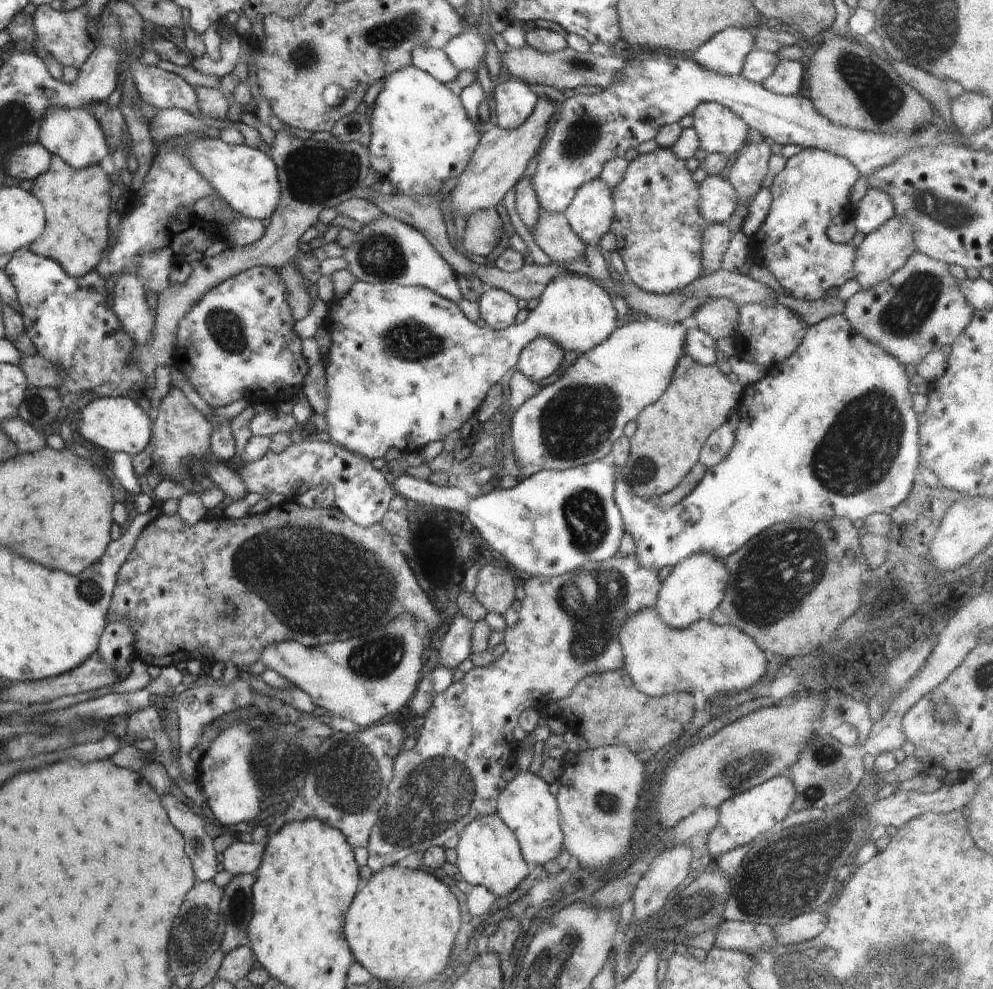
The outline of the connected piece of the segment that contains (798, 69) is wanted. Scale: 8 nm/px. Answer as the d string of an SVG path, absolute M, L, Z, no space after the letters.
M786 59L778 62L777 68L772 72L770 78L766 78L761 86L769 92L780 95L799 95L803 78L802 62Z

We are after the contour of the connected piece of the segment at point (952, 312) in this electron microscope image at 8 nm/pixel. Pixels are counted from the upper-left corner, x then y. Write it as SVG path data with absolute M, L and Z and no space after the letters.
M916 252L890 278L851 296L845 302L843 315L867 341L893 354L904 366L917 365L928 353L952 344L974 314L948 266Z

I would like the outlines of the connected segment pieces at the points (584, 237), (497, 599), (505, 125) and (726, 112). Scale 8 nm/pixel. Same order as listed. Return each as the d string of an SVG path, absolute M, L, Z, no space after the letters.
M594 178L580 186L568 209L563 212L572 232L588 246L598 246L601 238L610 230L615 212L611 195L608 186L600 178Z
M488 564L478 572L474 596L487 612L503 615L514 602L516 588L512 571L496 564Z
M513 78L494 86L493 94L497 125L504 130L514 130L524 125L539 100L533 88Z
M716 102L700 104L692 114L700 148L733 158L744 146L750 128L732 110Z

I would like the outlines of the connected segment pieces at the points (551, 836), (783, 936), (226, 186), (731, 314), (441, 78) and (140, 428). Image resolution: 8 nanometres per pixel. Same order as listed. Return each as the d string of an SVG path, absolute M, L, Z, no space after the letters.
M518 771L497 798L496 813L516 835L522 856L532 867L554 860L563 848L563 832L560 828L560 811L557 798L550 793L549 785L538 774Z
M810 912L810 914L802 914L786 924L770 927L773 930L774 940L788 944L794 942L804 942L816 937L824 930L826 918L820 912Z
M206 137L202 140L192 140L190 144L184 144L184 148L178 150L190 158L192 166L196 166L200 176L204 176L216 188L218 197L236 214L262 221L276 211L281 198L277 167L264 149L250 148L244 143L230 145L221 139Z
M709 298L696 310L698 329L715 342L733 336L739 324L739 308L728 298Z
M420 46L413 52L411 65L416 66L426 74L430 74L442 84L454 81L460 73L460 70L452 65L444 50L425 46Z
M126 396L96 397L79 412L80 420L74 425L77 439L86 439L111 453L125 452L131 458L142 453L151 442L152 421L135 399Z

